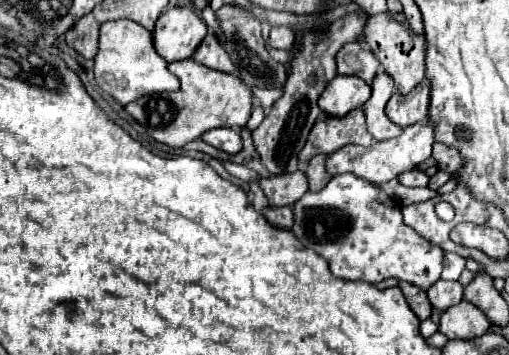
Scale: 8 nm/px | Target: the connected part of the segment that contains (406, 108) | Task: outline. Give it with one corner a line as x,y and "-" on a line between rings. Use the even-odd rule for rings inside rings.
422,80
406,98
398,98
398,94
392,94
392,98
386,104
386,116
400,128
408,128
412,124
426,120
428,100
430,100
430,84

